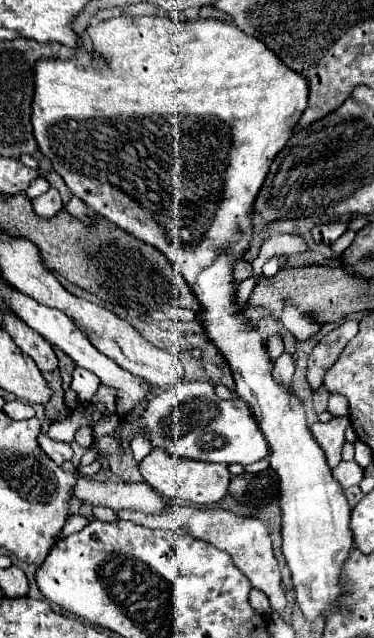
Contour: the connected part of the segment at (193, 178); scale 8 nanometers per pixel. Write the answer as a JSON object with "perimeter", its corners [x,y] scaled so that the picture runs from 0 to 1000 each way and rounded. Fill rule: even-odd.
{"perimeter":[[[380,25],[380,28],[294,28],[278,34],[262,34],[257,41],[230,44],[241,75],[203,85],[198,91],[107,91],[91,100],[91,154],[86,154],[86,201],[102,223],[102,235],[139,254],[139,266],[150,266],[176,292],[193,298],[198,307],[230,317],[230,323],[267,339],[283,339],[310,354],[342,361],[364,373],[417,386],[433,398],[444,398],[460,414],[492,429],[497,442],[508,445],[519,464],[529,467],[540,486],[529,489],[529,502],[545,511],[545,527],[556,536],[578,539],[578,545],[594,552],[599,564],[610,567],[626,602],[631,602],[631,621],[652,627],[663,636],[674,636],[674,652],[701,674],[717,702],[722,702],[722,734],[743,743],[749,755],[749,799],[754,799],[754,868],[770,881],[775,900],[781,900],[781,918],[791,928],[797,950],[807,962],[824,969],[824,975],[840,975],[850,966],[872,966],[888,956],[904,953],[904,940],[920,931],[920,922],[909,918],[914,887],[930,878],[930,868],[947,859],[941,834],[936,834],[936,790],[920,774],[920,765],[893,752],[888,737],[872,724],[866,705],[834,683],[834,674],[818,665],[818,639],[807,627],[781,614],[781,608],[759,605],[727,589],[733,564],[717,555],[711,536],[690,520],[690,511],[679,511],[668,502],[652,498],[652,483],[631,480],[631,451],[636,439],[626,436],[626,417],[652,408],[652,395],[668,389],[674,379],[674,326],[679,313],[711,282],[711,273],[722,266],[722,257],[733,254],[738,241],[765,229],[770,216],[781,213],[781,201],[791,197],[802,179],[813,176],[813,166],[824,160],[824,132],[802,116],[781,116],[749,91],[727,85],[701,66],[684,66],[684,60],[663,60],[636,41],[594,34],[594,31],[524,31],[524,34],[465,34],[455,28],[422,28],[422,25]]]}

